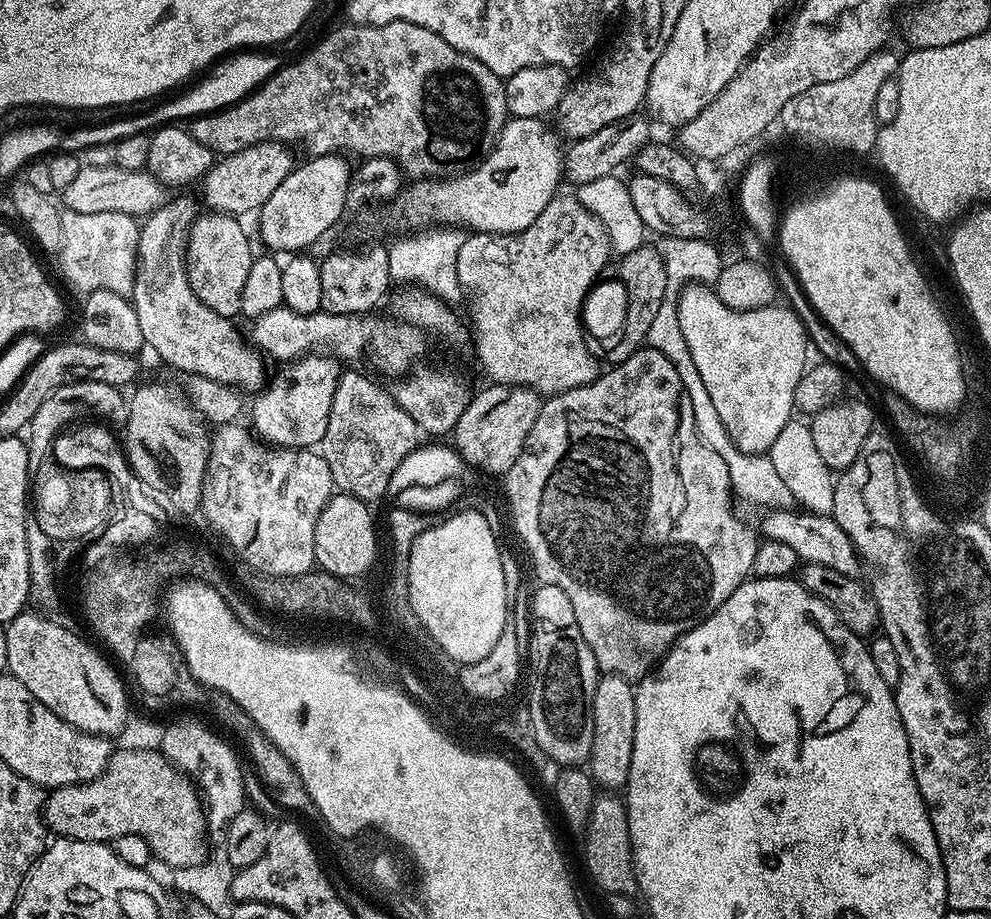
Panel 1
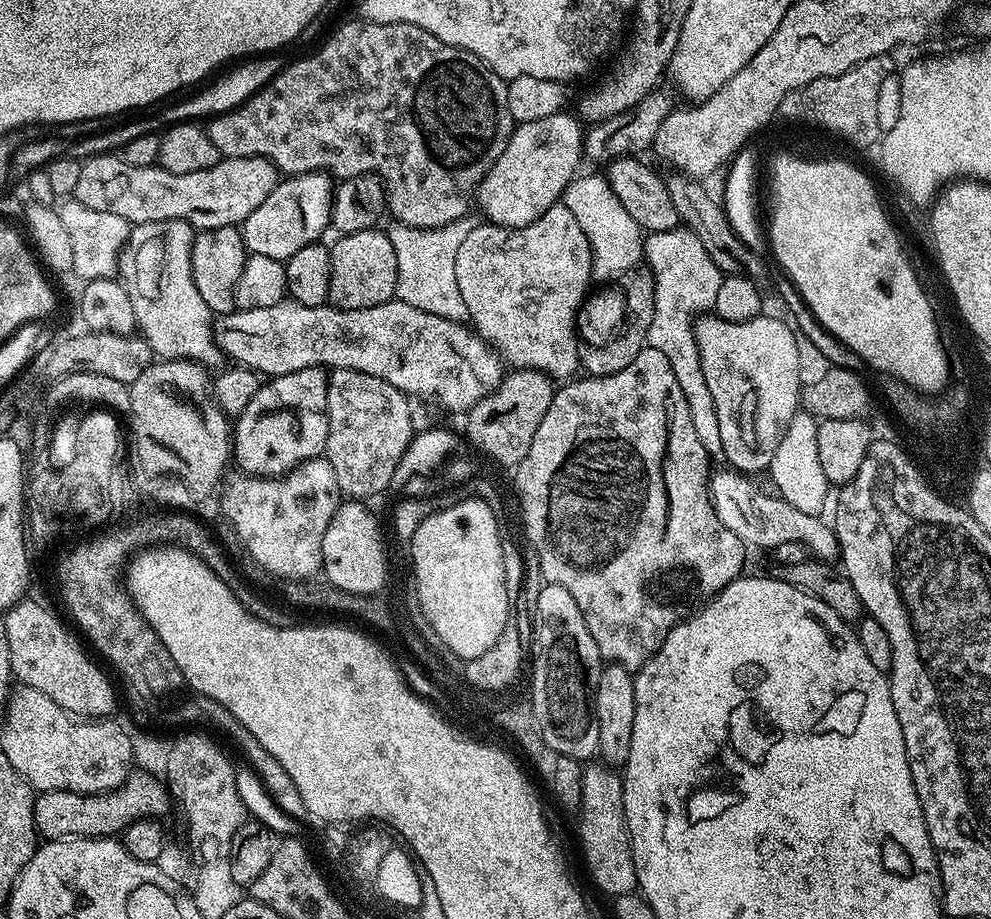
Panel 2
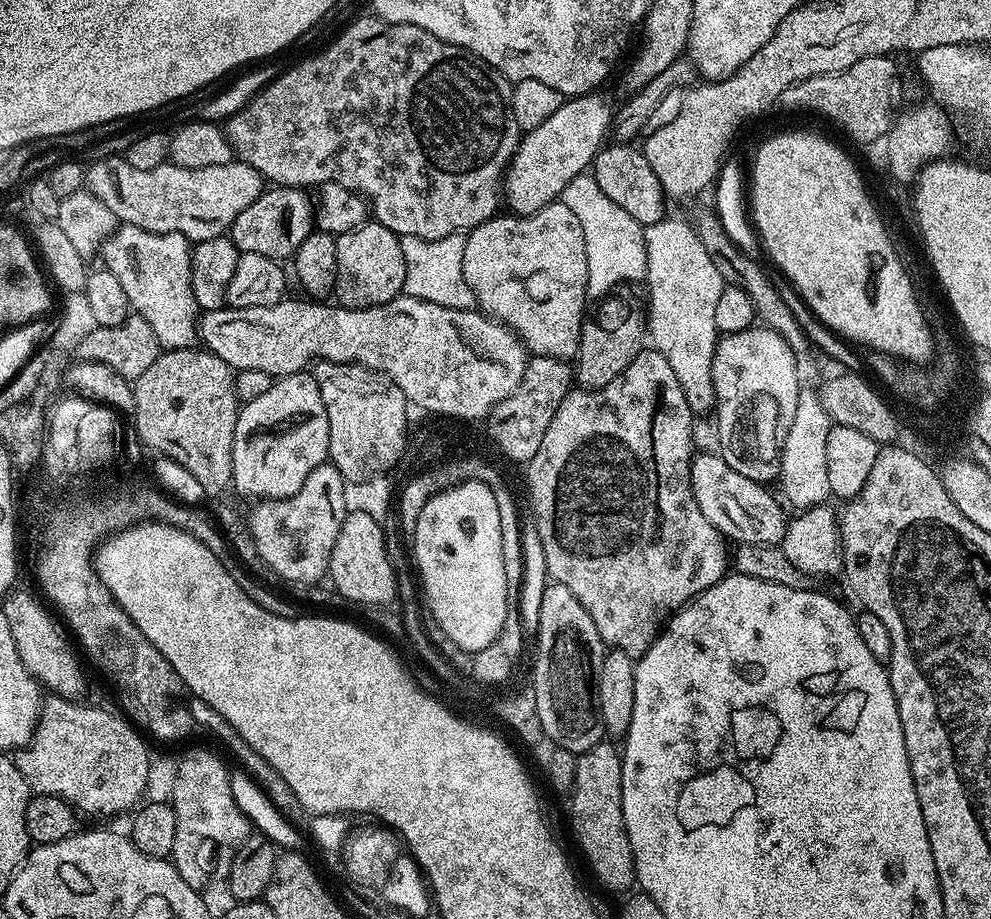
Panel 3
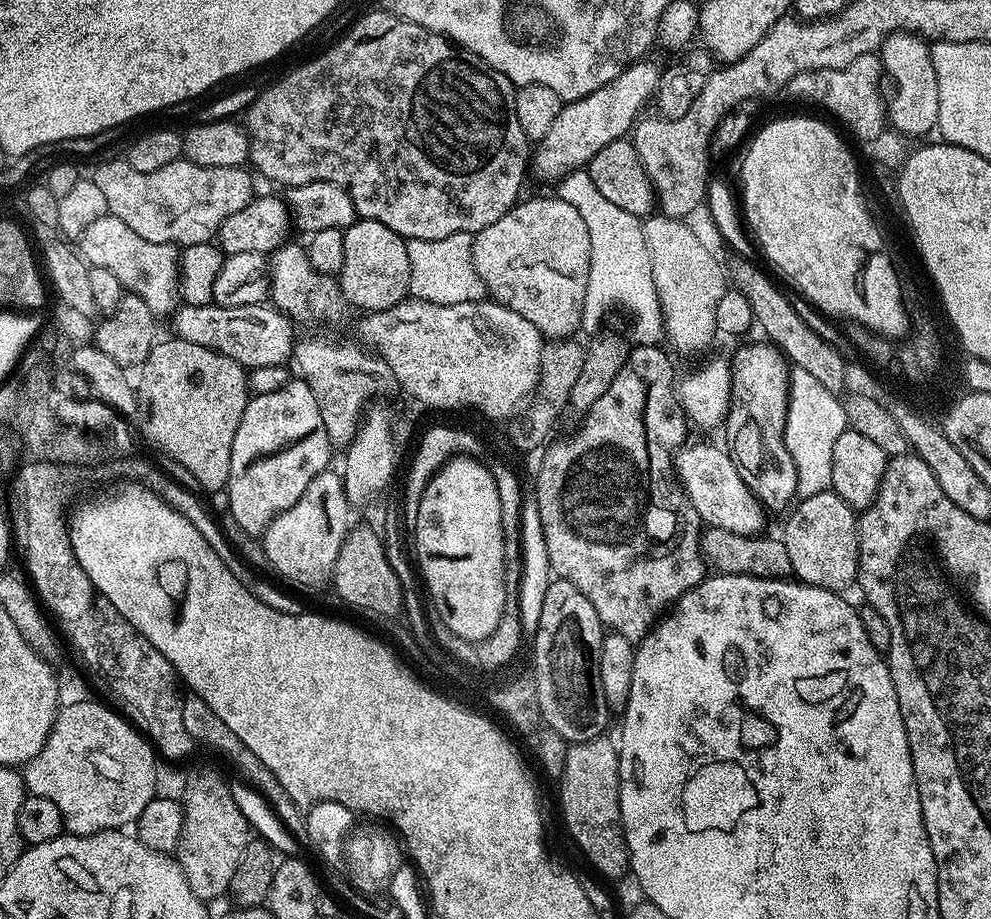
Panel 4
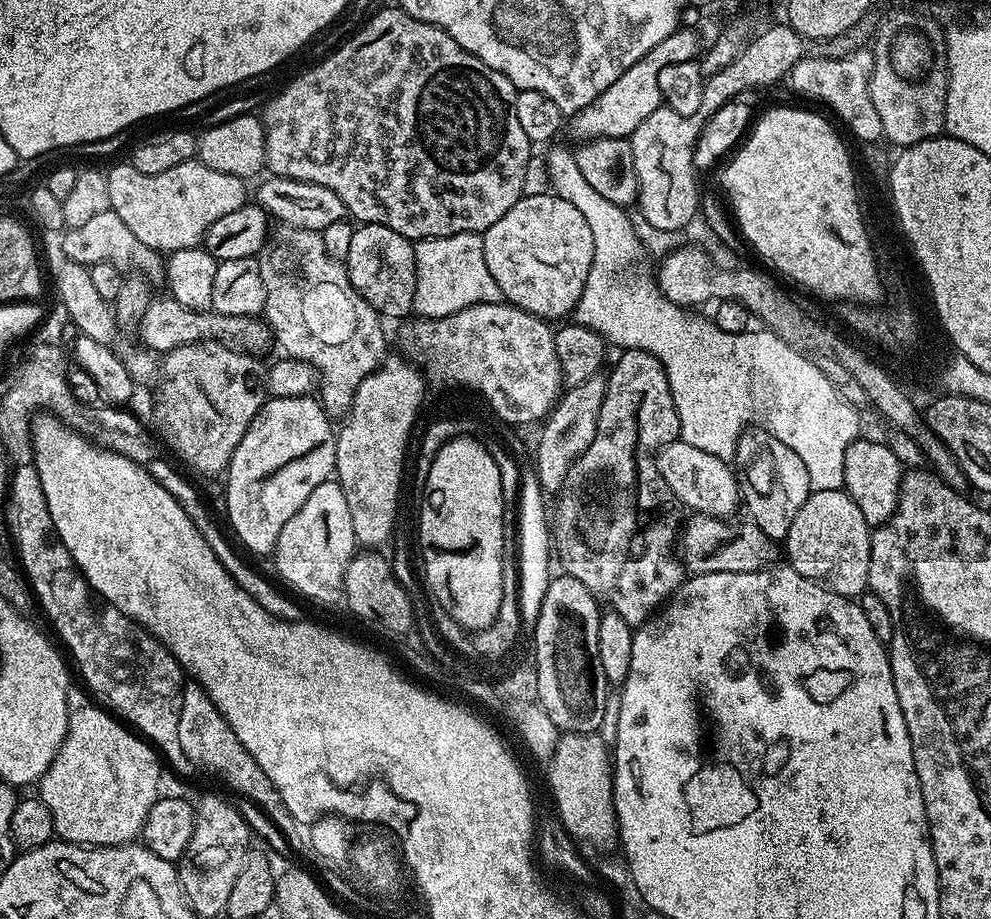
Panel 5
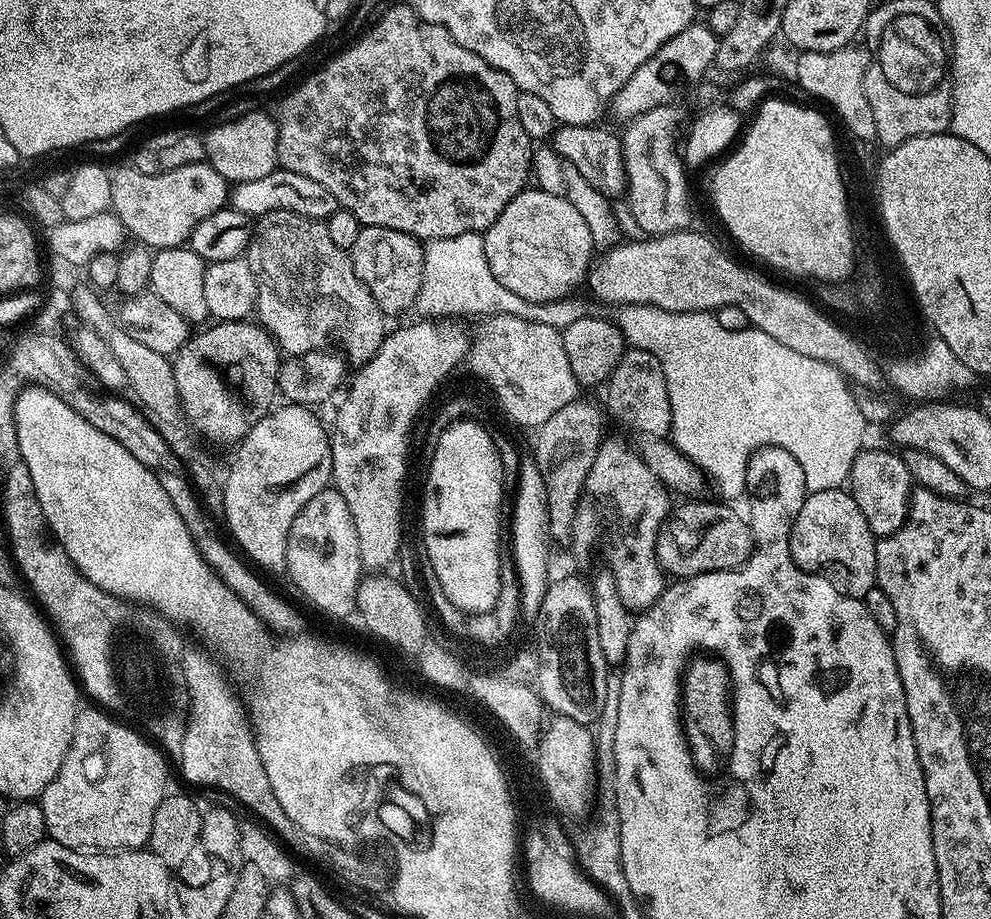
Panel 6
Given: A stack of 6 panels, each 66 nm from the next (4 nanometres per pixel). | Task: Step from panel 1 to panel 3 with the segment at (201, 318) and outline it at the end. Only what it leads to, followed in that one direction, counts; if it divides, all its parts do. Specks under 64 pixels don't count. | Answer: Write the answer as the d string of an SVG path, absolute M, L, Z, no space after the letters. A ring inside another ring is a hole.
M120 224L115 232L106 237L98 253L99 259L104 259L101 260L103 267L112 271L118 282L122 282L129 305L150 324L164 350L190 348L198 340L198 309L192 289L192 250L193 245L182 234L158 234L133 224Z

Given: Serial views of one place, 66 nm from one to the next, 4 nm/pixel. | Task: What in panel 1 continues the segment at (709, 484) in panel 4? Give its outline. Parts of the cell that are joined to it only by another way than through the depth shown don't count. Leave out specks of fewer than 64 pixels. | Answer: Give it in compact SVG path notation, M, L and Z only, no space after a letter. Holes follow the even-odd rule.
M788 509L769 511L765 516L762 530L760 529L761 535L768 540L785 542L786 546L790 546L798 554L803 563L829 566L832 570L847 576L859 575L859 553L850 542L849 535L838 526L831 515Z

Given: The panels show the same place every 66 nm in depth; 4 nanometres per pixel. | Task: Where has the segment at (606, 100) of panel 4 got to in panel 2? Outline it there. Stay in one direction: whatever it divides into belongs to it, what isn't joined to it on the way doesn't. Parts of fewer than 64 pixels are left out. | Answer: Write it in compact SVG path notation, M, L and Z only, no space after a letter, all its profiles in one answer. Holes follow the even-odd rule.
M565 110L550 114L550 118L538 118L538 122L526 122L513 127L506 150L502 150L498 162L494 162L478 189L478 208L480 204L481 210L488 215L485 217L491 223L500 224L503 228L530 226L530 222L542 218L542 214L546 214L550 206L561 203L566 186L571 180L575 180L581 171L580 160L585 159L586 128L573 113L572 117L570 112Z

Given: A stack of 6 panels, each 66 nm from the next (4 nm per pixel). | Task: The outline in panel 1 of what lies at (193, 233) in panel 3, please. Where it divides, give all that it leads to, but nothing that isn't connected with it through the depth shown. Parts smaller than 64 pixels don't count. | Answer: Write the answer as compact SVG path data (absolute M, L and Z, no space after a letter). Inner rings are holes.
M267 140L217 159L202 181L204 200L209 204L207 207L211 211L225 212L227 216L237 218L244 218L247 212L255 213L297 167L298 160L292 157L292 152L289 145ZM85 163L78 170L78 175L71 181L70 186L62 192L63 207L69 212L78 214L106 214L121 212L127 216L147 218L163 207L170 199L169 189L151 172L135 172L122 170L115 163L89 164Z

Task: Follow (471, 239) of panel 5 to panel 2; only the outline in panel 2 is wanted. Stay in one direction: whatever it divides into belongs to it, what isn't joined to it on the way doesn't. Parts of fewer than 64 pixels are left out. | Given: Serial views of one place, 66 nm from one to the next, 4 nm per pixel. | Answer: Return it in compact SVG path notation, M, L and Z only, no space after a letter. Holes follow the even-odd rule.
M468 218L456 220L444 228L411 228L395 222L389 225L386 231L390 246L394 246L394 258L398 258L395 299L423 312L438 314L438 318L467 321L466 302L462 302L462 294L458 294L458 282L454 278L454 258L458 254L458 246L474 227L473 221Z

